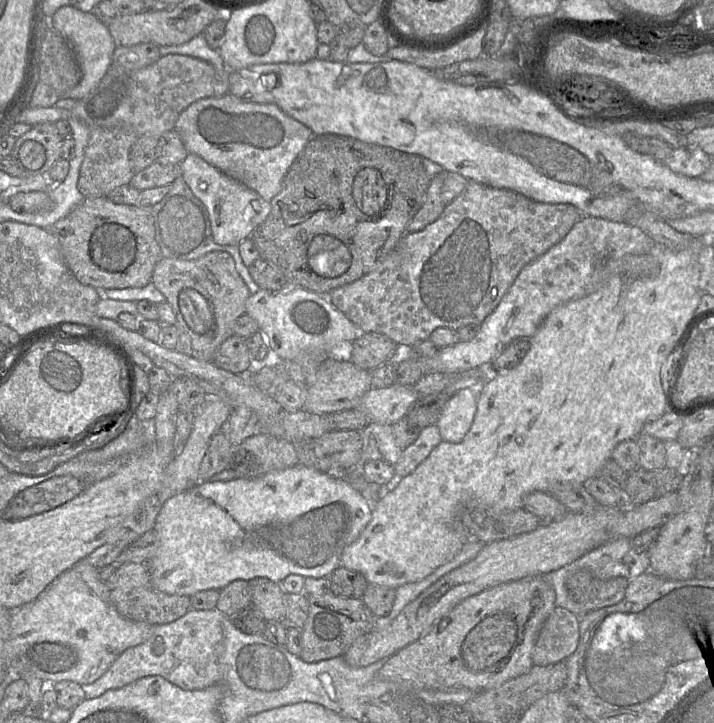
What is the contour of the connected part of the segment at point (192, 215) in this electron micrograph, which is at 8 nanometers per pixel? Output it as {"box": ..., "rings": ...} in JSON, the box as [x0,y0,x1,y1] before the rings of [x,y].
{"box":[149,175,259,294],"rings":[[[180,175],[174,180],[172,188],[165,197],[149,210],[154,221],[155,239],[163,258],[196,260],[213,251],[227,252],[234,259],[235,268],[250,293],[254,294],[259,291],[259,286],[254,282],[248,267],[242,261],[238,245],[219,245],[213,240],[207,208],[194,196]]]}

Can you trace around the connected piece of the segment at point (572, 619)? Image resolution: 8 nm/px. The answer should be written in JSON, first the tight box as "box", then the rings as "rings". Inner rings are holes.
{"box":[532,607,579,666],"rings":[[[555,607],[538,633],[532,651],[533,666],[564,661],[576,650],[579,636],[579,618],[566,608]]]}

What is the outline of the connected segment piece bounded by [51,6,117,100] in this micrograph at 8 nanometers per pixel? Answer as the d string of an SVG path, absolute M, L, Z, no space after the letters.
M64 6L54 13L51 18L51 24L54 30L71 45L82 73L80 82L64 97L78 100L82 99L98 85L107 73L112 63L112 55L117 46L107 25L98 20L91 12L83 12L72 6Z

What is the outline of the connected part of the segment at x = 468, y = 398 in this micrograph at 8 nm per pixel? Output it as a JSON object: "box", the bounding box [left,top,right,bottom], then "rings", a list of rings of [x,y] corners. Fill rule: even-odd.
{"box":[437,389,477,443],"rings":[[[462,389],[452,395],[437,422],[443,441],[459,443],[469,431],[477,410],[477,389]]]}

